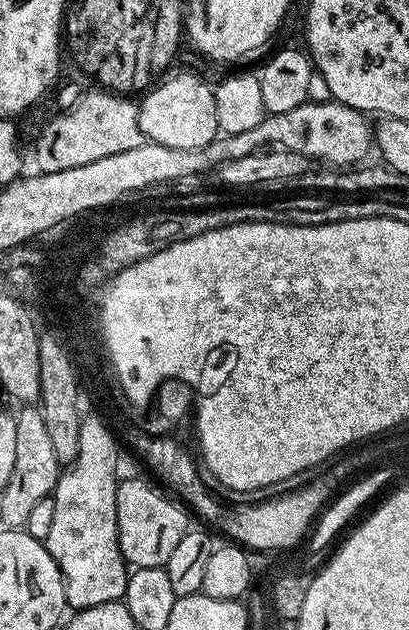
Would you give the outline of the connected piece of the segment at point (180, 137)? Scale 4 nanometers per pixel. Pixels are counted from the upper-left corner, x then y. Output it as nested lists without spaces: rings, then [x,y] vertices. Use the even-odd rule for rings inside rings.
[[[178,74],[169,78],[159,81],[138,106],[143,139],[168,148],[204,148],[220,134],[211,83],[201,82],[194,74]]]

